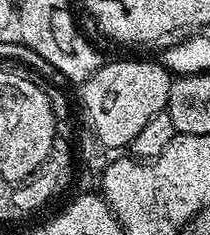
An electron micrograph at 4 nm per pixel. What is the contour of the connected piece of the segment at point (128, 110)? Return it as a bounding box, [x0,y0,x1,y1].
[80,60,171,149]

